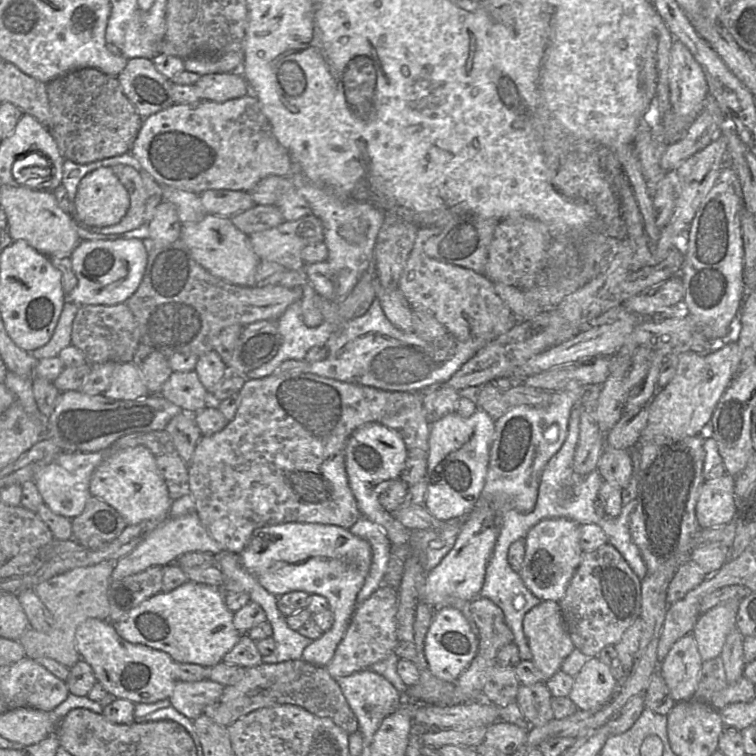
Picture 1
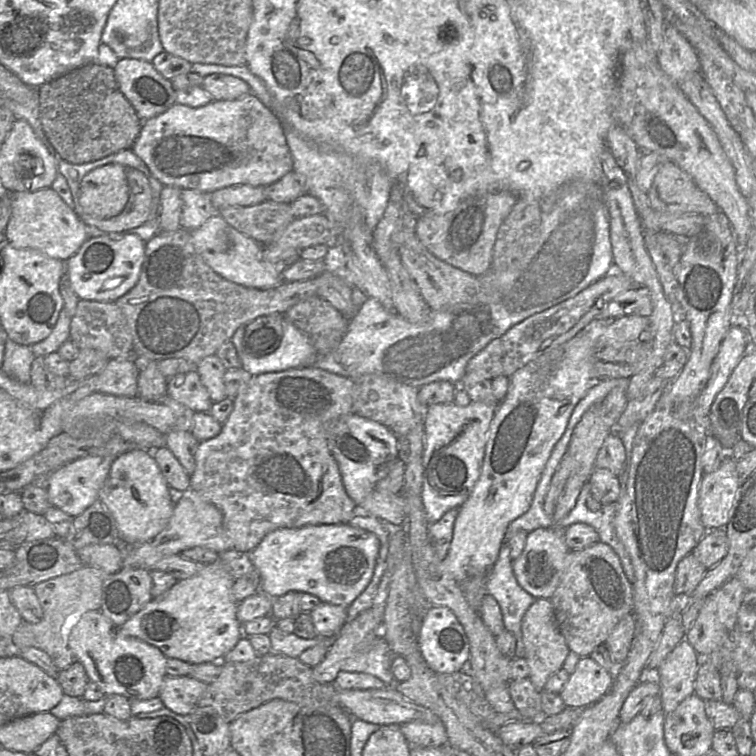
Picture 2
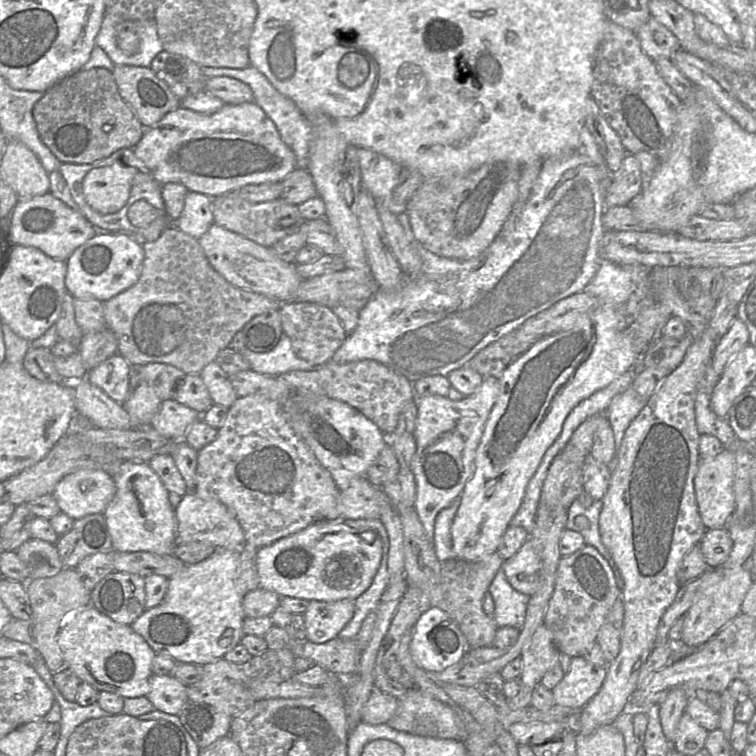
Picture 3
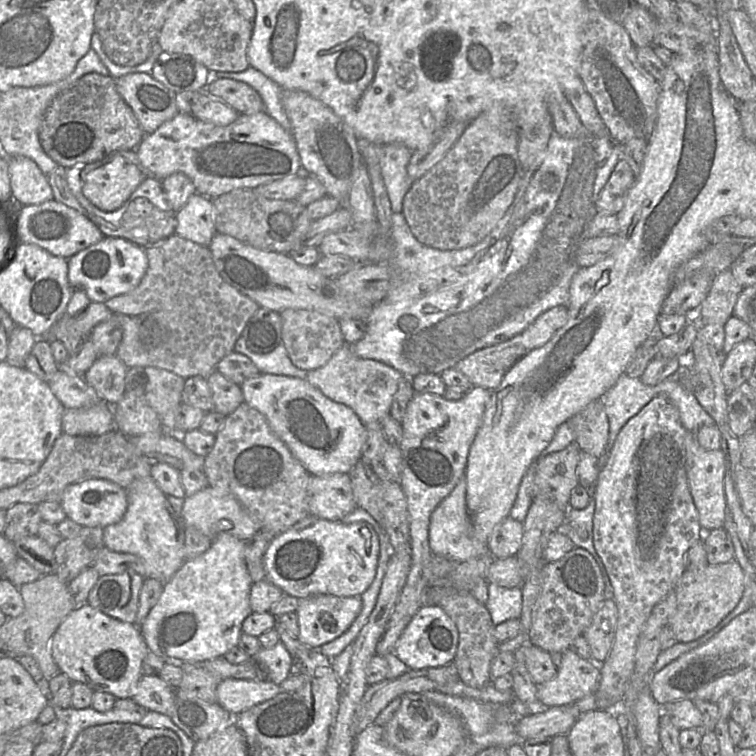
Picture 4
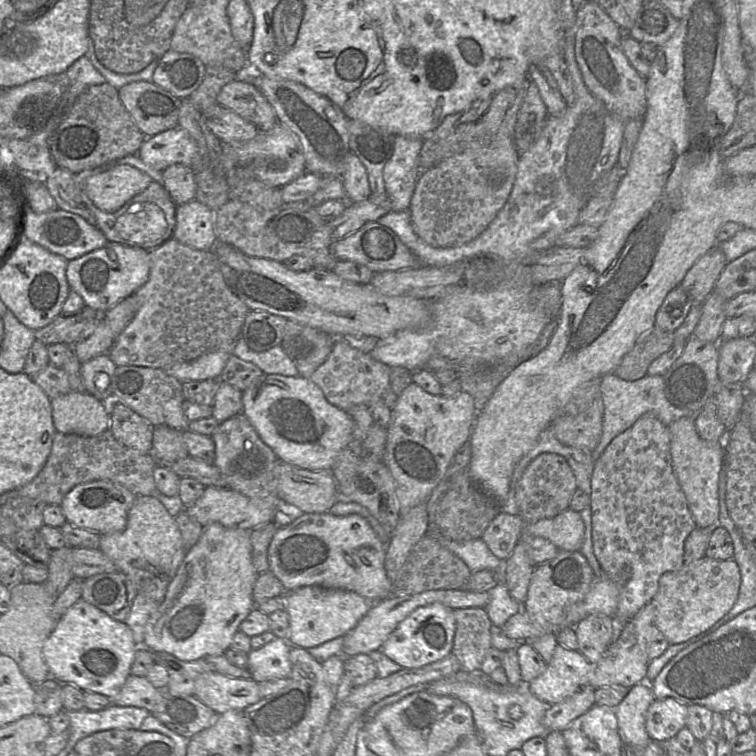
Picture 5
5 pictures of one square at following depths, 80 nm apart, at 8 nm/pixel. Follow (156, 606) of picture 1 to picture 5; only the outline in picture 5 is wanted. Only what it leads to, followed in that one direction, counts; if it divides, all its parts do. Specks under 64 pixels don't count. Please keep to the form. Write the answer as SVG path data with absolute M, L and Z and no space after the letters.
M219 523L204 527L197 543L187 550L163 601L147 620L143 640L146 649L167 652L182 661L224 654L229 649L239 625L256 606L253 588L259 574L252 562L250 536L251 530L227 528Z

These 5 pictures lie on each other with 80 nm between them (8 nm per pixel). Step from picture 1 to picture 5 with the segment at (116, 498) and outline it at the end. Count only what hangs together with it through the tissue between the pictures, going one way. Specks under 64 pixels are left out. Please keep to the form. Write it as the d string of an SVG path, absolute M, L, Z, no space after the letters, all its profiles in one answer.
M137 495L127 514L123 530L100 534L100 549L142 593L160 604L183 562L186 548L175 517L155 495Z

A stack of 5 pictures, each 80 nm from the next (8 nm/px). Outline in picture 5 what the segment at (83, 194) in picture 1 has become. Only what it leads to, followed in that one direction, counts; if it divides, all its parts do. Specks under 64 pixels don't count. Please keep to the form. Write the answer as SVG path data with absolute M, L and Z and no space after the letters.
M121 164L93 175L85 182L84 193L100 210L114 213L153 181L137 168Z

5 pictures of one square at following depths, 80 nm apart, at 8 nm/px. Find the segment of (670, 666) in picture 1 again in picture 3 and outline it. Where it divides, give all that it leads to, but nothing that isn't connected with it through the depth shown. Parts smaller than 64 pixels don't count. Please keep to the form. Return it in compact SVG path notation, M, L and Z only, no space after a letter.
M675 688L668 693L665 700L660 704L660 724L672 747L674 735L690 696L694 695L681 688Z

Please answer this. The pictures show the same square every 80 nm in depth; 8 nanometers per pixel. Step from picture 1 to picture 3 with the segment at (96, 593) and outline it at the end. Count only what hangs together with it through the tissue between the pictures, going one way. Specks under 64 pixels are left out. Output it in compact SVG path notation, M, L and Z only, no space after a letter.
M64 568L54 576L29 580L25 583L25 588L32 609L31 617L26 620L12 618L2 629L1 635L31 645L39 652L52 673L63 670L68 666L58 646L58 633L78 612L71 612L72 610L91 605L91 591L85 586L76 568Z

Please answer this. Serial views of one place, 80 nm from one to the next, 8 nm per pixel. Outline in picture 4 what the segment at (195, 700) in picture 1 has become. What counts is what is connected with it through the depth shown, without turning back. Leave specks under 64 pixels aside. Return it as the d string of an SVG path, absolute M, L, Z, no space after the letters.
M152 674L141 676L131 699L147 710L168 714L173 707L175 697L175 688L159 675Z

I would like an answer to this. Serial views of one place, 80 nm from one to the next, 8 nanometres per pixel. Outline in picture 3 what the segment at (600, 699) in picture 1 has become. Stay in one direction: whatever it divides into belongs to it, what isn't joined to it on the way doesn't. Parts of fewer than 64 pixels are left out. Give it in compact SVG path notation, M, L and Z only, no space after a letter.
M580 655L571 657L569 669L551 690L555 704L582 709L602 686L606 673L606 666L593 664Z

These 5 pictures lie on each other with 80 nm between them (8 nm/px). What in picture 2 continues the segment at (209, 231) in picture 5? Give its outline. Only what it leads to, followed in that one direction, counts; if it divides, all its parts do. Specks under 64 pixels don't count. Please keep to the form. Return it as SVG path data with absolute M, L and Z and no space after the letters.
M182 189L183 210L180 218L182 229L194 231L216 213L209 195L191 189Z

